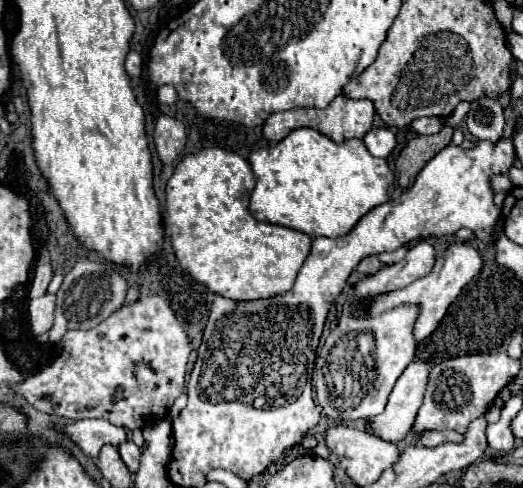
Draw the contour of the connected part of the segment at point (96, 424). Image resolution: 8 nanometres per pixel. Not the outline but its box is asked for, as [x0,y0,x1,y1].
[65,420,127,458]

